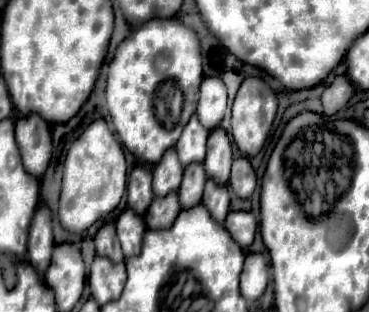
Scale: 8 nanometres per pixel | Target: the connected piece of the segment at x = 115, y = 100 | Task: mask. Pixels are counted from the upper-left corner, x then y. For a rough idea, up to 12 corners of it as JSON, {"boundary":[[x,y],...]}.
{"boundary":[[153,18],[117,46],[107,108],[155,166],[203,80],[197,32]]}

